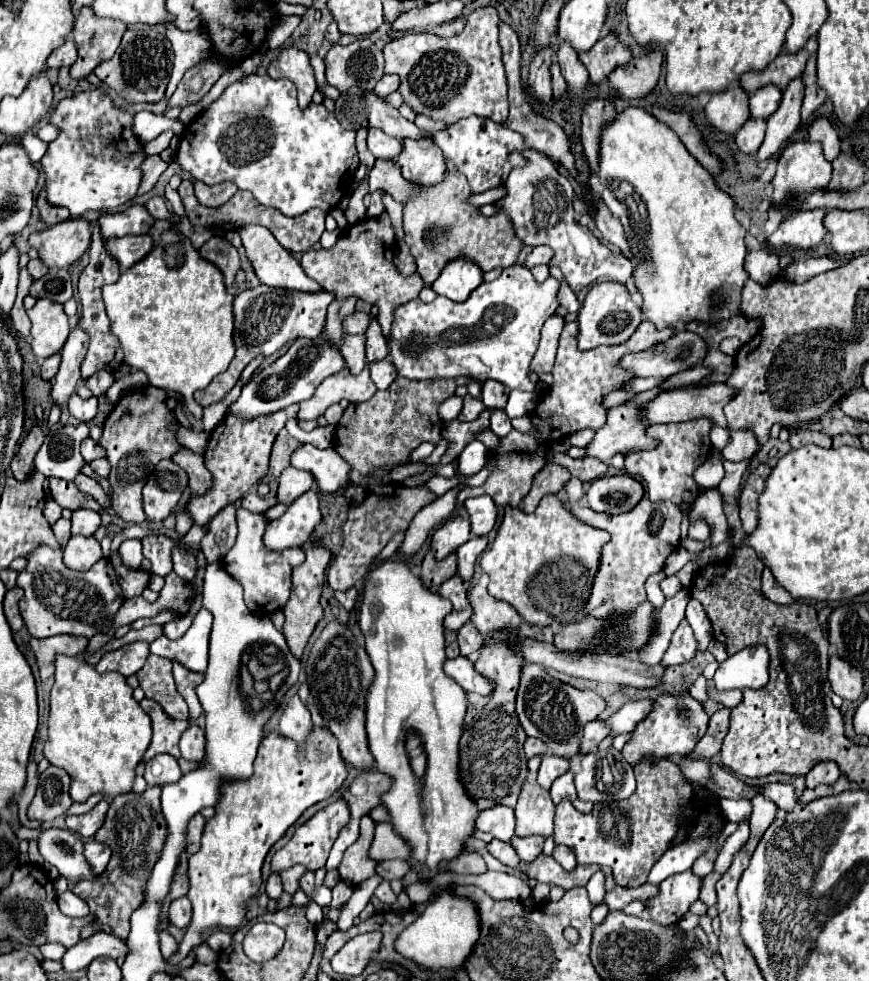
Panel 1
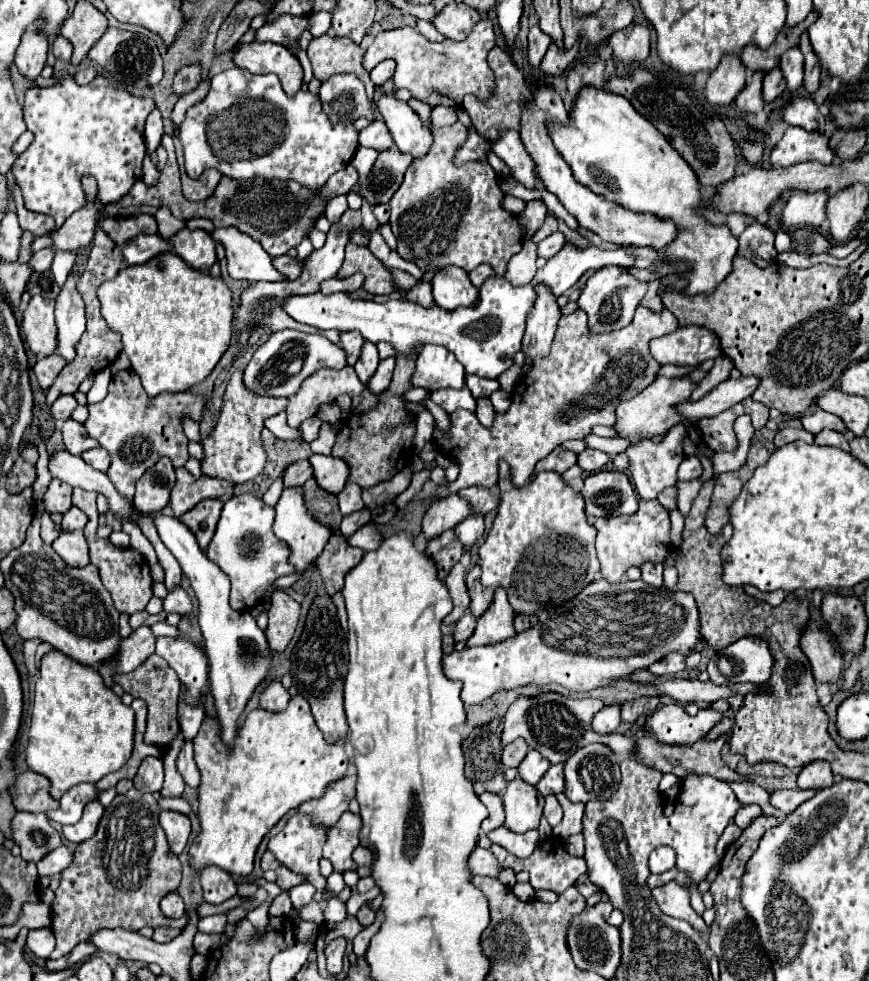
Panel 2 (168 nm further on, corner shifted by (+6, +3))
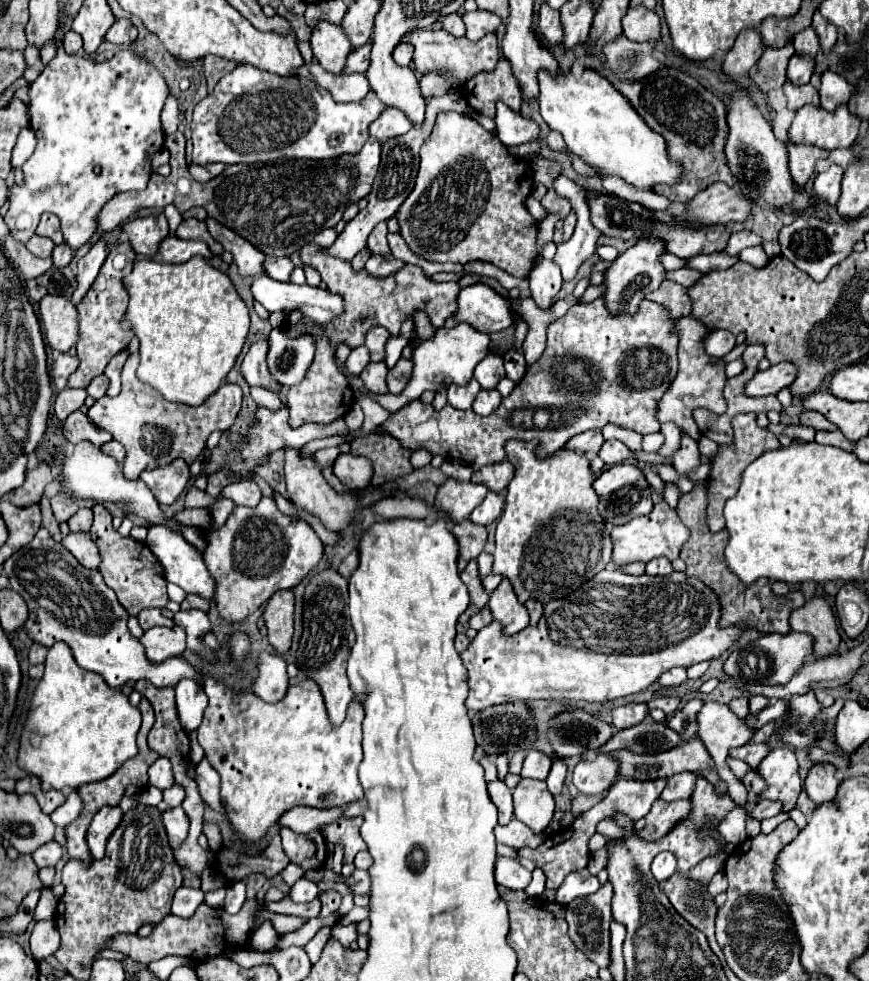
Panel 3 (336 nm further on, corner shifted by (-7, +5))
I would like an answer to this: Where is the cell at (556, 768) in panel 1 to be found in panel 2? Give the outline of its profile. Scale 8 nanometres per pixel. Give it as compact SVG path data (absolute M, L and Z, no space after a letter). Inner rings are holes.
M530 750L526 754L526 758L518 766L518 776L522 780L526 780L528 784L536 784L544 776L544 772L548 770L548 766L550 766L550 762L540 752Z

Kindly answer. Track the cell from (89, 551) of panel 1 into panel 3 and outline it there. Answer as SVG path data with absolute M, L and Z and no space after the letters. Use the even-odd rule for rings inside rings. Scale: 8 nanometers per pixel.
M69 534L61 542L85 568L97 568L101 564L99 548L89 534Z

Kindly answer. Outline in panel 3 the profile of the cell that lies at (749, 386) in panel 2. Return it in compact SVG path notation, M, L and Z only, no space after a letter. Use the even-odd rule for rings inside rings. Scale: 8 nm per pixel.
M781 362L777 366L767 368L765 372L757 372L745 384L745 396L769 396L777 394L781 388L789 386L797 376L797 368L789 362Z

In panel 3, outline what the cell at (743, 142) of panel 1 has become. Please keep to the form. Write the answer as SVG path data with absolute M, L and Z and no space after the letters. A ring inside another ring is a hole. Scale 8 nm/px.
M789 44L789 48L765 48L761 60L757 62L757 66L751 70L751 78L757 84L757 88L767 94L769 90L781 88L785 84L785 70L789 64L789 58L793 56L793 44Z

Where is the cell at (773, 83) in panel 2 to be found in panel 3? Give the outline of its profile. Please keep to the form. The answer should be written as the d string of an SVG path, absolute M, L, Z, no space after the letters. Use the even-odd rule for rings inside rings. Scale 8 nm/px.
M793 56L789 60L789 68L787 68L787 80L791 84L803 86L809 84L813 74L813 58L805 58L805 56Z

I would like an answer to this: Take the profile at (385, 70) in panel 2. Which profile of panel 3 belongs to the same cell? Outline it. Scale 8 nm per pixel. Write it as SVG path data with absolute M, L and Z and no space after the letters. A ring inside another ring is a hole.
M399 44L393 52L393 60L399 66L409 66L411 64L411 56L413 56L413 46L411 44Z

